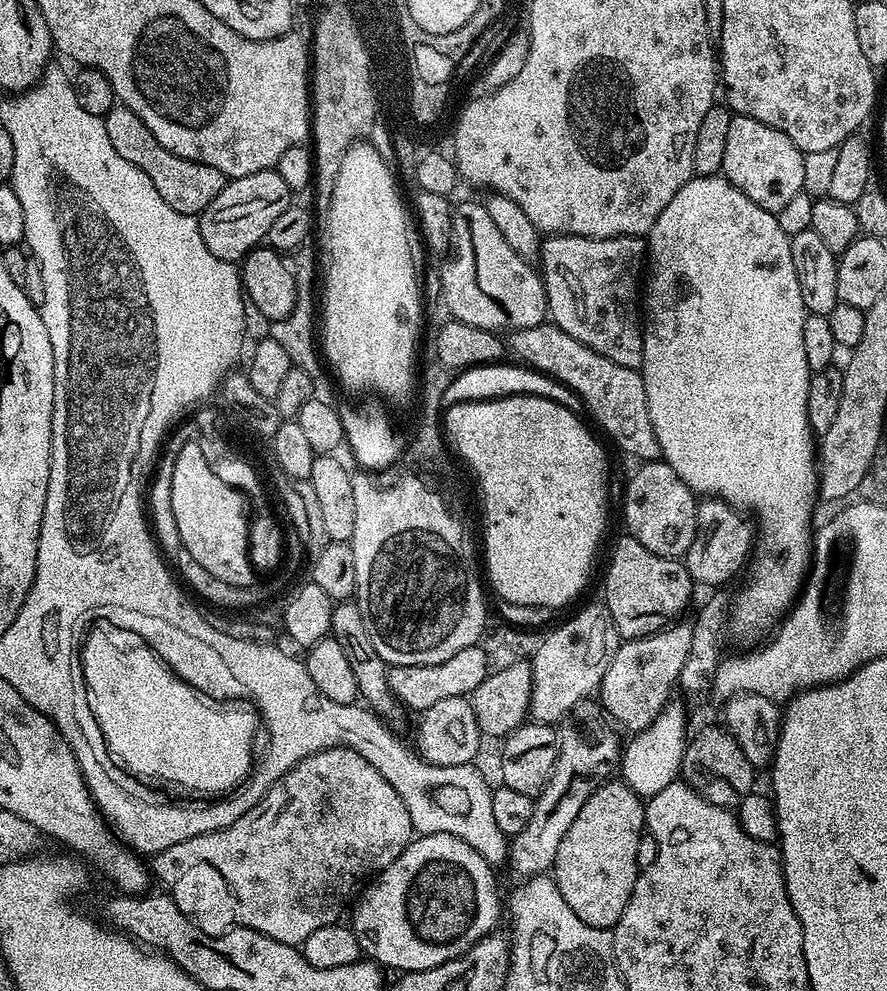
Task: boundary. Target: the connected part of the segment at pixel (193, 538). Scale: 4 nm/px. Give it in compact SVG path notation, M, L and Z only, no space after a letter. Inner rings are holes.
M197 442L179 445L174 462L174 486L172 487L172 505L174 518L178 526L178 534L183 551L189 552L198 562L198 566L210 570L214 578L239 588L249 587L253 583L254 569L248 558L248 529L250 523L249 513L244 513L245 497L238 489L231 488L218 475L214 474L202 449Z

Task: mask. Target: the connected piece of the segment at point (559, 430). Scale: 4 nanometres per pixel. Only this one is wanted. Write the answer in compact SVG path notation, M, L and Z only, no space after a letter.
M500 396L497 400L475 400L474 402L462 402L461 404L447 405L446 411L442 416L442 431L446 437L447 443L472 467L472 472L476 475L476 484L480 487L480 504L484 507L484 548L482 544L482 560L488 563L488 576L486 572L486 580L492 588L501 597L501 601L509 604L521 604L522 606L546 606L553 610L559 610L563 604L568 604L584 587L588 584L588 575L592 572L592 559L596 556L596 551L600 548L600 539L604 536L604 527L608 524L608 460L604 457L604 448L598 441L592 437L592 432L586 425L580 421L581 417L577 413L572 412L566 406L562 406L553 400L547 400L545 396Z

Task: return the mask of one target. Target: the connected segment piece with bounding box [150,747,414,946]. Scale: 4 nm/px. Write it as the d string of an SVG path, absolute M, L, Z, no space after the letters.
M323 748L313 756L307 756L305 760L298 762L286 774L282 774L282 778L278 778L278 782L274 782L268 793L253 808L246 810L242 818L238 818L238 822L230 822L230 826L217 832L202 834L198 838L186 838L186 842L159 849L153 855L156 857L150 860L150 872L155 879L157 876L168 887L165 888L167 895L172 897L178 910L189 916L202 929L207 929L208 924L212 924L211 931L219 934L227 932L229 928L249 928L283 944L300 946L306 938L310 938L310 934L314 934L314 930L337 923L341 919L340 911L343 910L348 895L357 891L356 883L364 879L367 881L386 866L390 866L390 862L397 860L402 850L406 850L413 839L414 829L410 822L410 814L406 814L406 805L402 803L402 798L398 798L398 790L394 790L394 786L390 786L390 782L386 782L386 778L382 778L382 774L378 774L378 770L374 770L374 766L366 762L366 758L362 758L362 754L358 754L353 748Z

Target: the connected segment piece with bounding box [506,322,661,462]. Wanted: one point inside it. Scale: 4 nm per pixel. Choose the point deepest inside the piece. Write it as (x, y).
(615, 396)

